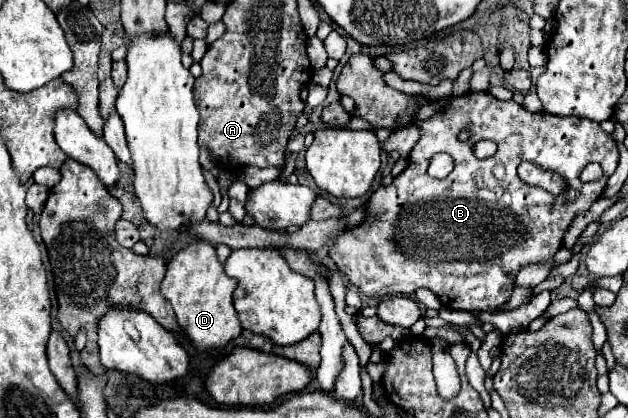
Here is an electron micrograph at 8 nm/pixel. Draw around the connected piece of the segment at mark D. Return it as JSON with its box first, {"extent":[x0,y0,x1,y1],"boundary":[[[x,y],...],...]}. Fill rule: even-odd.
{"extent":[161,241,243,353],"boundary":[[[201,241],[179,251],[169,261],[167,275],[161,283],[161,293],[171,303],[179,327],[199,353],[207,349],[221,351],[229,341],[241,335],[243,329],[233,307],[233,291],[235,283],[225,275],[223,265],[217,261],[215,247]]]}

